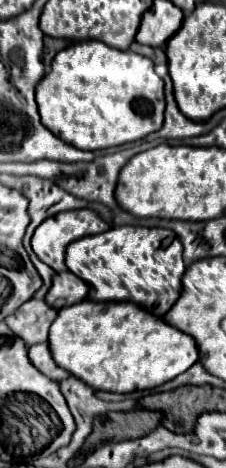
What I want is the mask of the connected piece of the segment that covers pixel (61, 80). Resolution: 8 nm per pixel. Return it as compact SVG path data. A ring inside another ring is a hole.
M78 41L62 49L54 61L50 73L36 87L36 103L42 117L42 125L66 143L84 149L104 149L138 141L148 133L162 127L164 121L164 81L156 75L152 59L134 51L120 51L104 45L102 41Z

